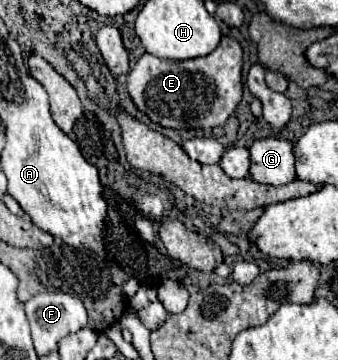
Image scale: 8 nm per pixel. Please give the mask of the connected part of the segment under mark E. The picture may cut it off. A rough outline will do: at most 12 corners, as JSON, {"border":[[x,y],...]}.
{"border":[[242,47],[144,53],[134,105],[170,129],[222,127],[242,99]]}

